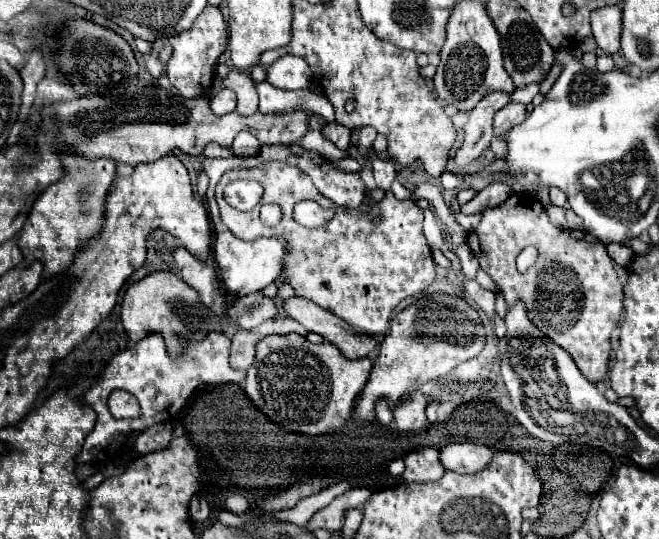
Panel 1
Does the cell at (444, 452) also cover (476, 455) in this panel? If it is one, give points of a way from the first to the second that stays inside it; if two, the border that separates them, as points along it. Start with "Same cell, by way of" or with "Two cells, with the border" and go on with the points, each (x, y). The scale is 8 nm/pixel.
Same cell, by way of (460, 454)

